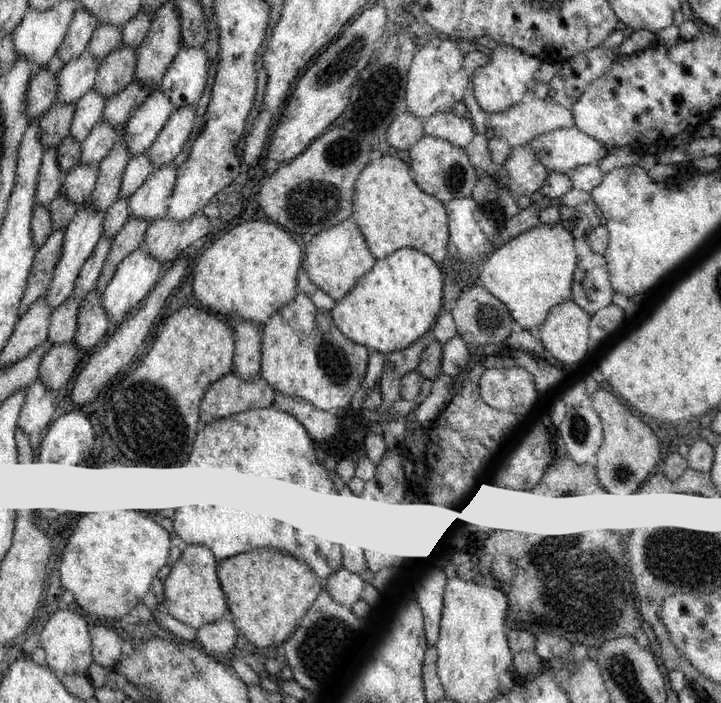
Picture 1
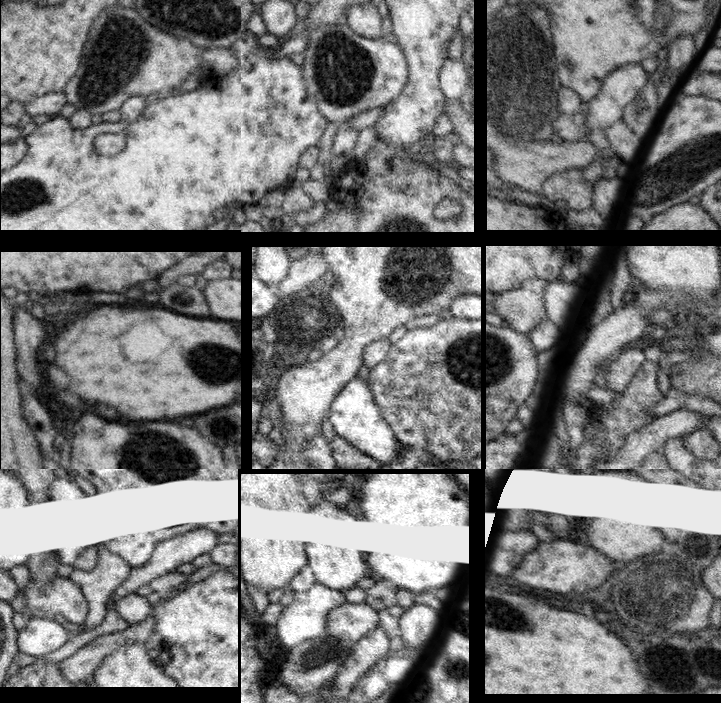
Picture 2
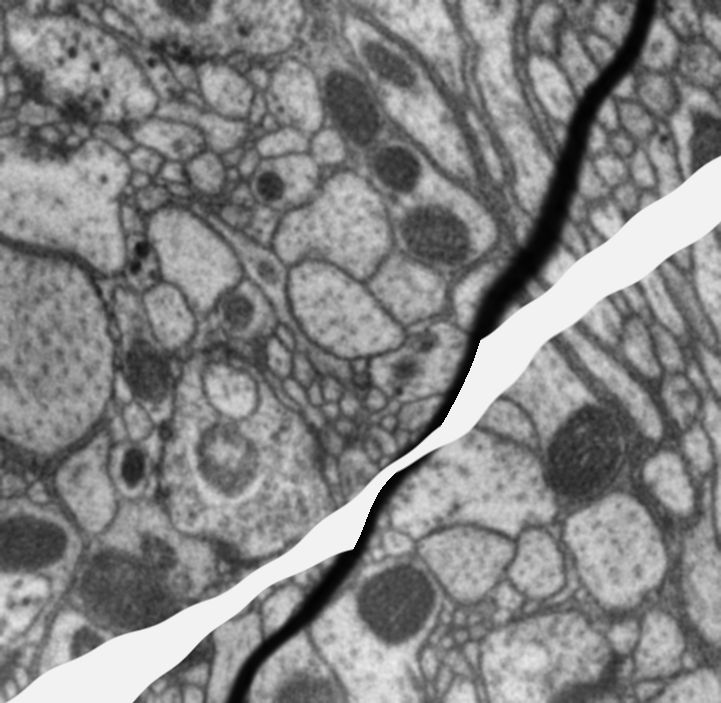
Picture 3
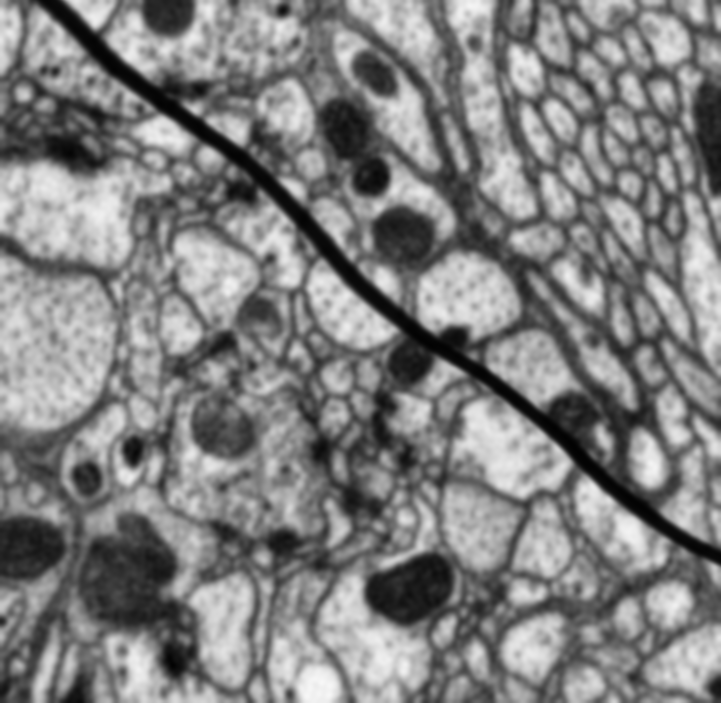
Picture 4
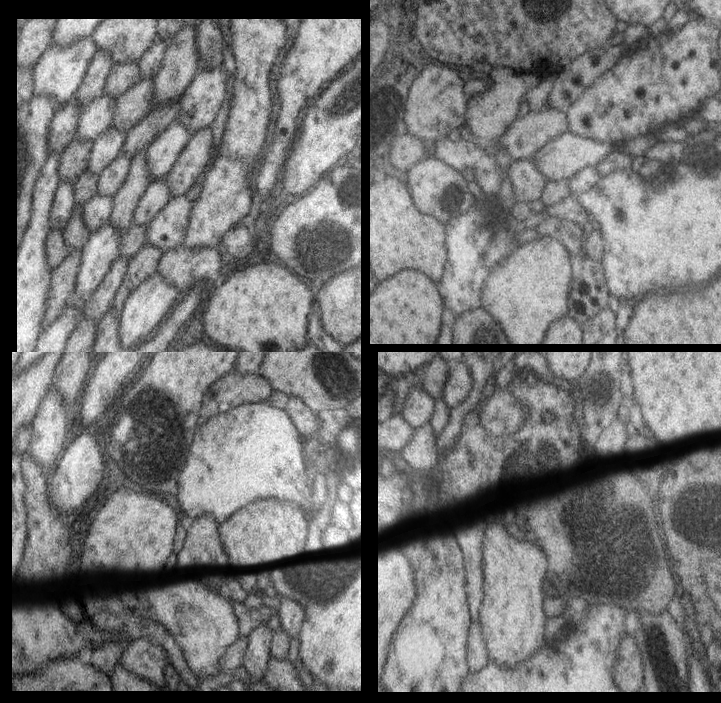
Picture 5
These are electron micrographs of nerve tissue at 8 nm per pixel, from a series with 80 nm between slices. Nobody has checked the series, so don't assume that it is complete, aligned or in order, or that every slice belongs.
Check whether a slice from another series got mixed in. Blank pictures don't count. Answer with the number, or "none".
2

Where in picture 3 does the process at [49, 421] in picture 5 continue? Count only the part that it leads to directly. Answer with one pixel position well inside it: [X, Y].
[697, 449]

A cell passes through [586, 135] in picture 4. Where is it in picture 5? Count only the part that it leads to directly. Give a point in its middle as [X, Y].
[124, 202]

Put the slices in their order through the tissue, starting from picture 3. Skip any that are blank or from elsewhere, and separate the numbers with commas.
3, 1, 5, 4

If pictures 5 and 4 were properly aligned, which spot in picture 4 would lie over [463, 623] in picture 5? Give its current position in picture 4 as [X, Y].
[270, 664]

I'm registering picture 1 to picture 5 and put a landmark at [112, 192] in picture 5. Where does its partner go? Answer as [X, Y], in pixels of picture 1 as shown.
[100, 151]

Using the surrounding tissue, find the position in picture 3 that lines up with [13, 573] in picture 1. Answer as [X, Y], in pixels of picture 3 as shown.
[714, 568]

